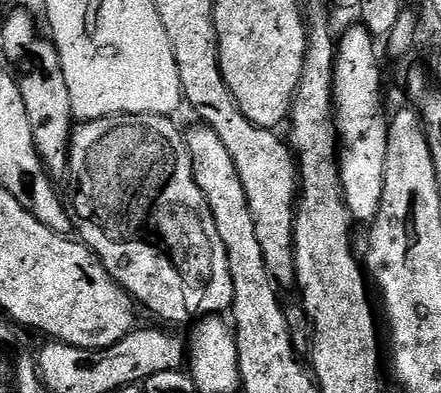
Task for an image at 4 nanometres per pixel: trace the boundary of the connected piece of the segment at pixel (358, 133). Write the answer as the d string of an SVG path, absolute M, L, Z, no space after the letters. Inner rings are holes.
M361 25L347 29L336 43L334 53L334 126L340 144L336 158L338 176L342 186L342 200L355 224L369 225L380 213L380 201L384 201L384 169L388 161L388 111L382 104L382 67L378 64L378 51L374 48L375 36Z

